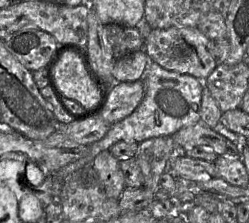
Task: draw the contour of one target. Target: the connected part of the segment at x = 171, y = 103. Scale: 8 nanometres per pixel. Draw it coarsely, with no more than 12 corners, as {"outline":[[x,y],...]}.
{"outline":[[151,61],[136,110],[89,153],[65,180],[115,143],[171,136],[201,120],[203,80]]}

